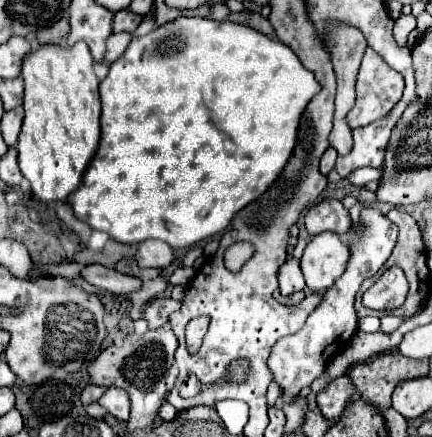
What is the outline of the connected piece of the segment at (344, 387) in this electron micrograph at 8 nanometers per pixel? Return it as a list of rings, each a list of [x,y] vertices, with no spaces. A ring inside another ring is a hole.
[[[346,375],[332,381],[324,391],[318,393],[320,411],[328,419],[338,419],[342,415],[342,411],[346,409],[346,405],[356,399],[360,399],[360,395],[354,389],[354,385],[350,383],[350,377],[346,377]]]

